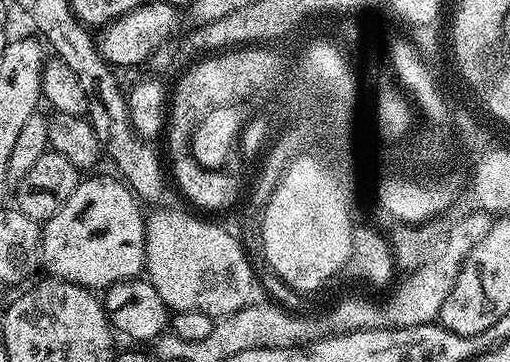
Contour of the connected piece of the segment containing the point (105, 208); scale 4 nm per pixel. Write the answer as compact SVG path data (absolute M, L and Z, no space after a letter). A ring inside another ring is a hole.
M90 177L87 181L86 178L79 180L76 191L68 195L68 203L64 203L64 207L60 207L60 211L56 211L56 215L52 215L52 219L48 219L41 226L40 265L43 270L46 269L45 272L49 276L102 291L108 285L115 285L117 281L129 281L143 272L147 218L144 212L142 213L143 206L134 190L125 181L114 177Z

